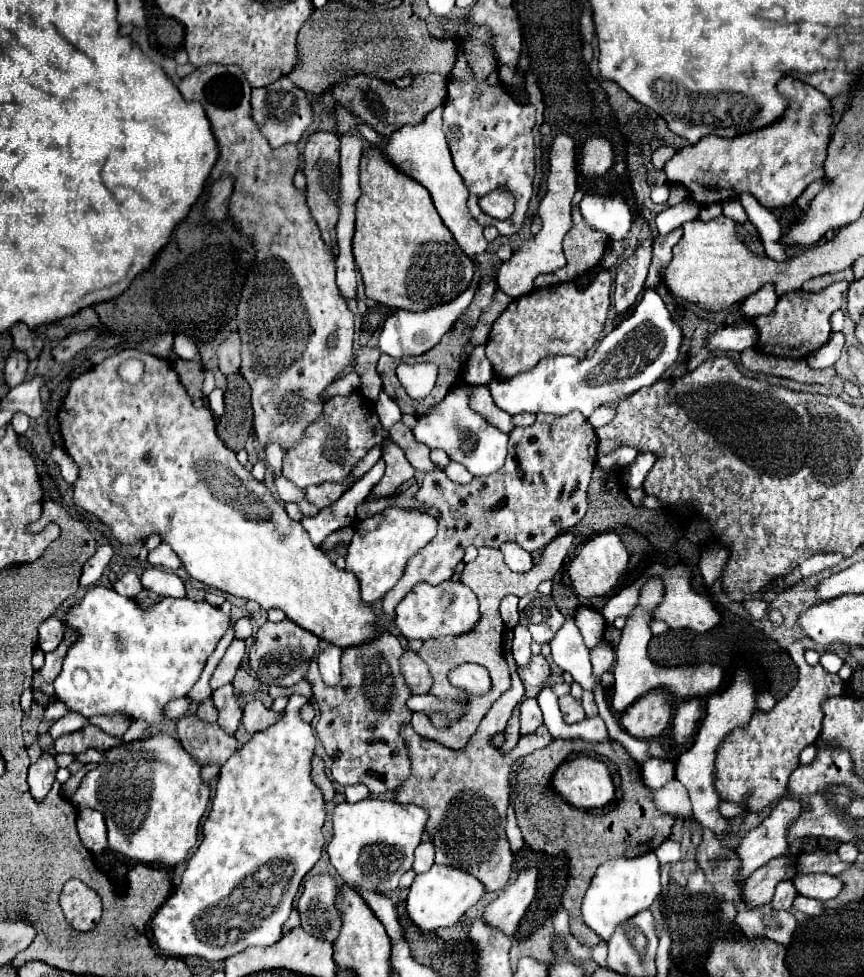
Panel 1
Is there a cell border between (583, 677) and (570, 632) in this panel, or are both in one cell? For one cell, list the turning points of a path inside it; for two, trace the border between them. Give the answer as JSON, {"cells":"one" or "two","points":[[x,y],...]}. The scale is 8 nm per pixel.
{"cells":"one","points":[[574,655]]}

